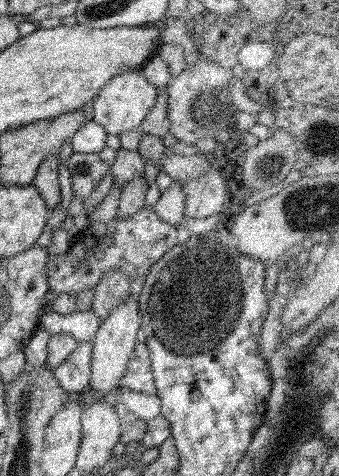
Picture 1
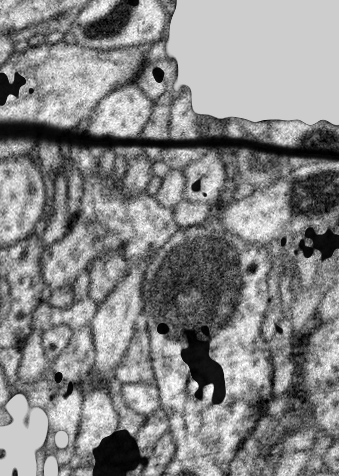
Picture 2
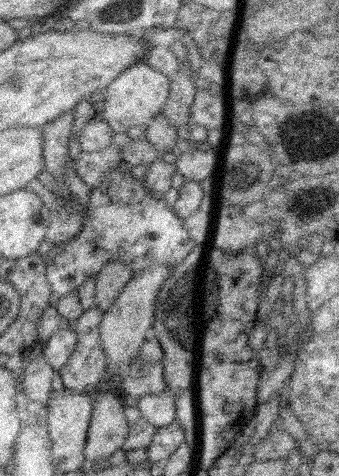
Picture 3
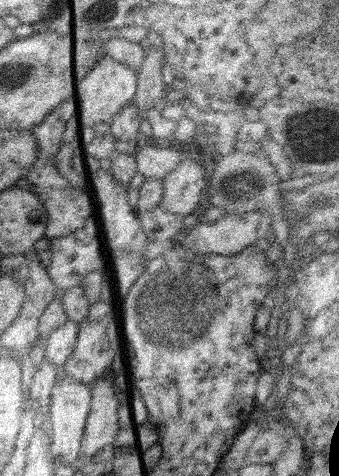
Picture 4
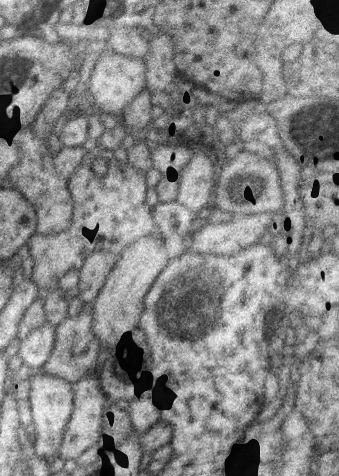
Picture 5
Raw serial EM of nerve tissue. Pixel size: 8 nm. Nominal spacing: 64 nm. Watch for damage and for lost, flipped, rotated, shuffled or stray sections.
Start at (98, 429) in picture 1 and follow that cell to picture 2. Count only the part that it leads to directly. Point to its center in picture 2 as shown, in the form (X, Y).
(100, 419)

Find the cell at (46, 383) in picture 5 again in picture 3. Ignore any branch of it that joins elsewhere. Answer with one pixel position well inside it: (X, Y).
(69, 411)

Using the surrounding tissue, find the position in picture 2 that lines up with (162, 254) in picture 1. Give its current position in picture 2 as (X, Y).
(163, 241)

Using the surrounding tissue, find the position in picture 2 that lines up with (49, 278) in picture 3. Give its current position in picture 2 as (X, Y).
(39, 270)

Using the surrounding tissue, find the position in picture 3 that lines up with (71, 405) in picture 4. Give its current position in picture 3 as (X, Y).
(67, 408)

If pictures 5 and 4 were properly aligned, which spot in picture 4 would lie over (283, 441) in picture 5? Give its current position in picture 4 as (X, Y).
(271, 443)

